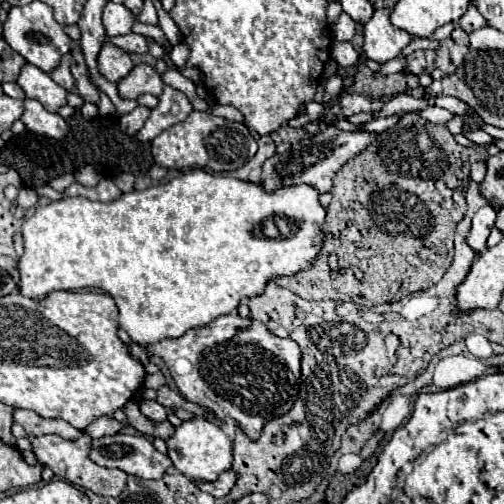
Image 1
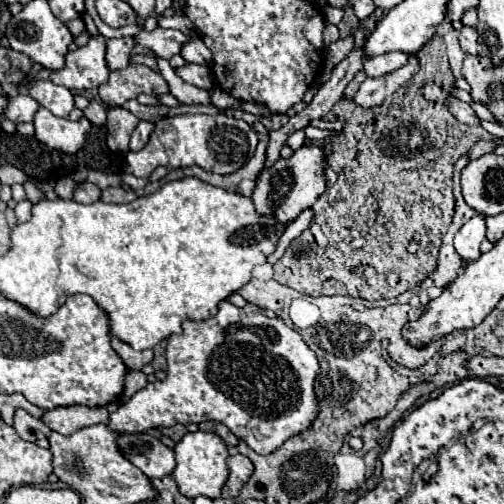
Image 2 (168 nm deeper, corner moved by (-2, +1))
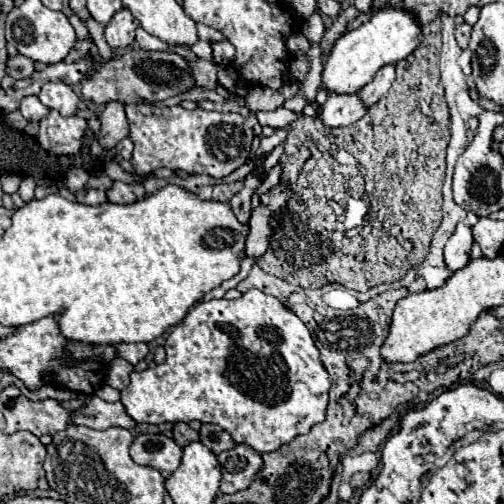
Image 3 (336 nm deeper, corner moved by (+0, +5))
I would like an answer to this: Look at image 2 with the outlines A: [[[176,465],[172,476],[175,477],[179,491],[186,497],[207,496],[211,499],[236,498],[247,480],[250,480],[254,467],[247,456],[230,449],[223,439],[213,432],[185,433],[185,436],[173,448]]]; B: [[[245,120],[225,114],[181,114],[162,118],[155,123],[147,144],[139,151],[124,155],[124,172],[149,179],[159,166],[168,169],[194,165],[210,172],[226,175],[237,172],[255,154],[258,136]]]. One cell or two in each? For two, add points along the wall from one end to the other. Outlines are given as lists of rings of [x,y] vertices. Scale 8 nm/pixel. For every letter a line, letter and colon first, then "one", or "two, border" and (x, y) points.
A: two, border (231, 453), (228, 475), (221, 488), (220, 498)
B: one

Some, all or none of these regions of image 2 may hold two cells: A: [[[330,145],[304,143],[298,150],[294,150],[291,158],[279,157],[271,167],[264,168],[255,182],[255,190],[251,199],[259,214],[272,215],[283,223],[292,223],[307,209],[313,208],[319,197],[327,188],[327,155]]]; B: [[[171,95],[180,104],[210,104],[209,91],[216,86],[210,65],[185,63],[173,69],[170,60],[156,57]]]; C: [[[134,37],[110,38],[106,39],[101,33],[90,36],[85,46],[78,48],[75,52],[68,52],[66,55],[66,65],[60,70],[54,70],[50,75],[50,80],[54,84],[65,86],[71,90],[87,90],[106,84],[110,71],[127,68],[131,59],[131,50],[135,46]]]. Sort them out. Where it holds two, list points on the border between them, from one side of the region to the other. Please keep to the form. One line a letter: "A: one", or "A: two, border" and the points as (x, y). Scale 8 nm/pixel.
A: one
B: two, border (174, 69), (182, 79), (208, 91)
C: two, border (106, 39), (104, 57), (106, 66), (110, 70)

